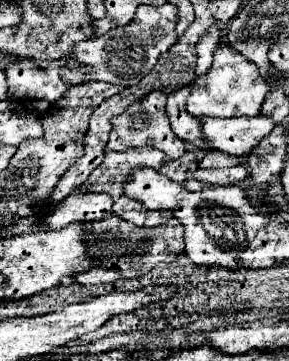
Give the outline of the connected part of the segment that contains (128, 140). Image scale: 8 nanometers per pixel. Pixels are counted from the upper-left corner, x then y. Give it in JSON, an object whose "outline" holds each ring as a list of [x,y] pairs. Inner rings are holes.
{"outline":[[[150,91],[144,101],[130,105],[122,115],[112,119],[112,131],[110,131],[110,141],[106,149],[112,151],[126,151],[132,147],[154,147],[164,151],[170,159],[178,159],[186,153],[186,143],[176,137],[176,133],[170,129],[170,121],[164,111],[166,105],[166,95],[162,91]]]}

